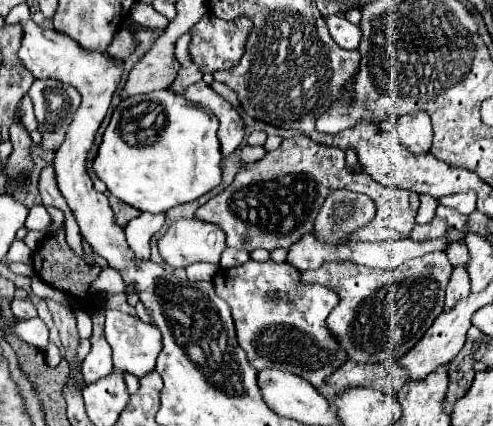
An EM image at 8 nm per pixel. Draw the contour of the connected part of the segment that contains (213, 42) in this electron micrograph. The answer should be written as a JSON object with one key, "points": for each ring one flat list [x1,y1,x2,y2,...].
{"points":[[203,16,191,28,189,54,201,72,217,72,231,68,243,56,251,20,239,18,233,22,217,22,215,16]]}

